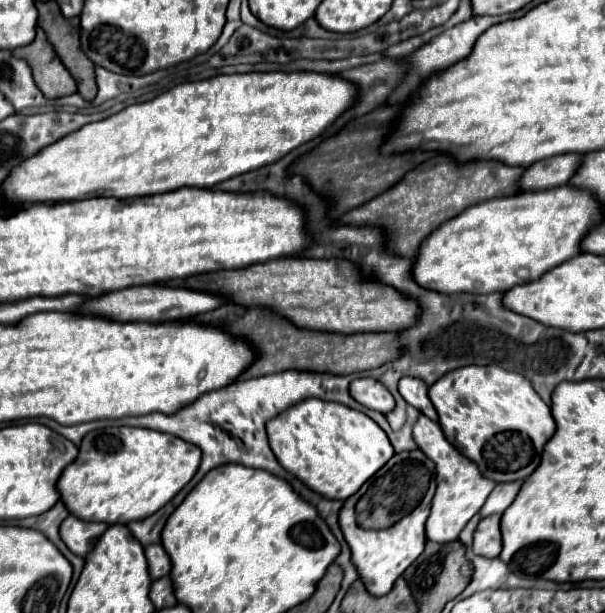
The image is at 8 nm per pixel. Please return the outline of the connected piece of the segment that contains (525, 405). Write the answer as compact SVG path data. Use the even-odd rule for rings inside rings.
M464 366L444 374L430 386L430 400L452 446L470 458L482 476L494 482L528 478L540 464L544 444L556 432L550 406L536 396L532 384L500 366Z

